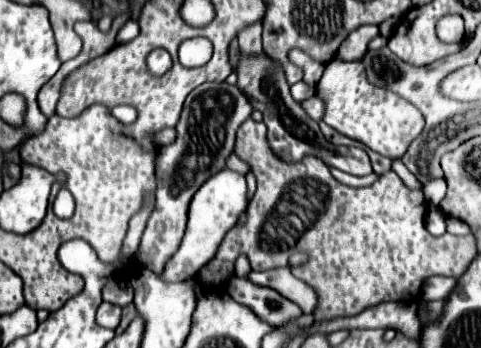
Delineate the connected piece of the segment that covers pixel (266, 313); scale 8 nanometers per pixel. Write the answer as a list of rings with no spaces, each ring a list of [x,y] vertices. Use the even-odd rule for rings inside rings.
[[[238,276],[228,280],[228,294],[236,302],[248,306],[260,320],[268,322],[270,326],[286,324],[302,314],[302,310],[294,302],[286,300],[276,290],[256,286],[250,280]]]

